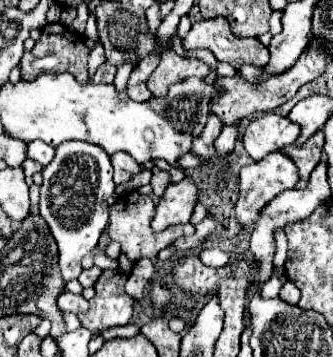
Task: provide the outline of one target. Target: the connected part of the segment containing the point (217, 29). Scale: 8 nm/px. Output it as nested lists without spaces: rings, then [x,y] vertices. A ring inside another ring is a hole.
[[[209,18],[195,22],[183,38],[185,50],[211,50],[221,62],[229,62],[235,70],[243,64],[265,66],[269,62],[269,50],[257,38],[237,38],[229,28],[229,20]]]

